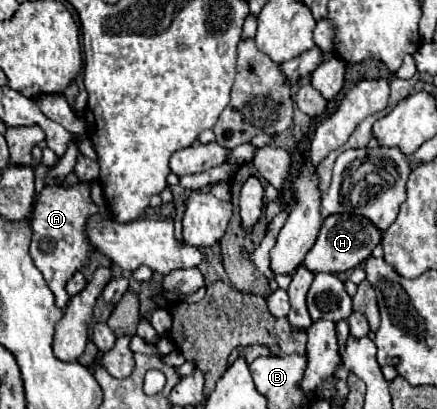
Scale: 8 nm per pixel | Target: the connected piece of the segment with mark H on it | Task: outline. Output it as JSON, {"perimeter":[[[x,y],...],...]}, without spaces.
{"perimeter":[[[337,213],[329,215],[323,221],[323,227],[319,231],[319,237],[311,251],[307,253],[303,265],[311,269],[313,273],[319,271],[329,271],[329,273],[345,273],[361,265],[367,257],[371,257],[371,251],[381,243],[383,233],[367,219],[361,215],[349,215],[349,213]]]}

